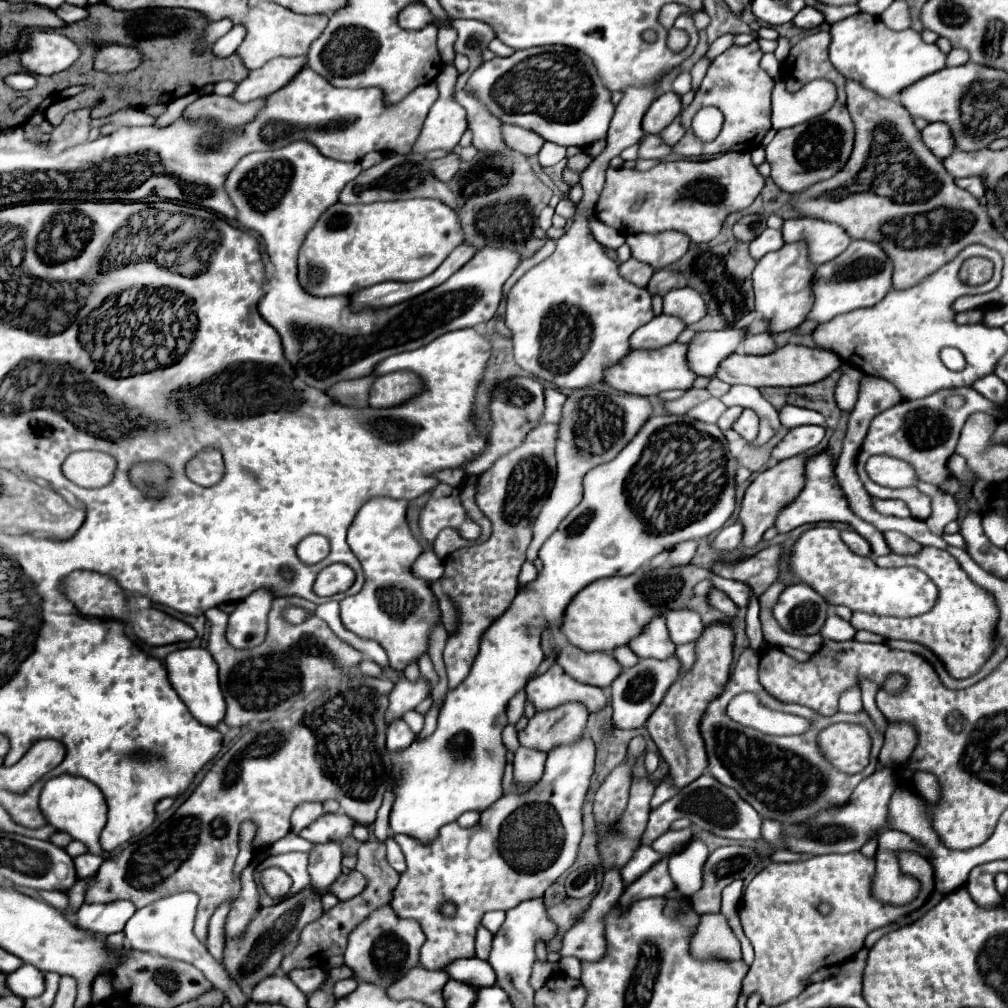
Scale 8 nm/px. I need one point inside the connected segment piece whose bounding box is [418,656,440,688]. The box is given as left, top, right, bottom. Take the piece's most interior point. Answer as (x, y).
(426, 668)

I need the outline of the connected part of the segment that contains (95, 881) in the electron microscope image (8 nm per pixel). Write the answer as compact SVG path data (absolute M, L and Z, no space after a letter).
M362 678L352 680L308 704L302 712L280 722L264 722L258 730L246 732L204 776L200 786L192 796L174 812L170 820L158 826L150 836L126 846L116 856L104 860L96 876L86 886L84 902L104 904L112 898L130 900L136 908L144 908L160 898L178 894L178 892L196 892L200 896L198 916L194 934L204 942L208 936L208 920L214 910L226 902L236 900L240 894L240 876L234 874L234 864L238 856L238 830L244 818L250 818L260 824L260 834L256 846L270 846L276 840L284 838L290 832L290 816L304 802L340 802L344 814L350 818L372 824L376 812L382 804L384 792L388 788L388 778L392 772L392 756L386 748L386 708L388 694L394 684L386 678Z

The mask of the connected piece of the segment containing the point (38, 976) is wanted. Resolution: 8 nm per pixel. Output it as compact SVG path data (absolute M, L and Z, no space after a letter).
M24 964L16 972L8 974L8 990L24 1000L38 998L44 992L44 988L44 972L32 968L30 964Z

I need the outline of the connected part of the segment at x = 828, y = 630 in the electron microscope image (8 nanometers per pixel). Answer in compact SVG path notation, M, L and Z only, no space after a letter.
M830 616L828 620L826 620L826 626L820 630L820 634L822 634L822 638L824 640L850 640L850 638L854 638L854 634L856 634L856 630L852 628L852 624L850 622L846 622L846 620L842 620L840 616Z

